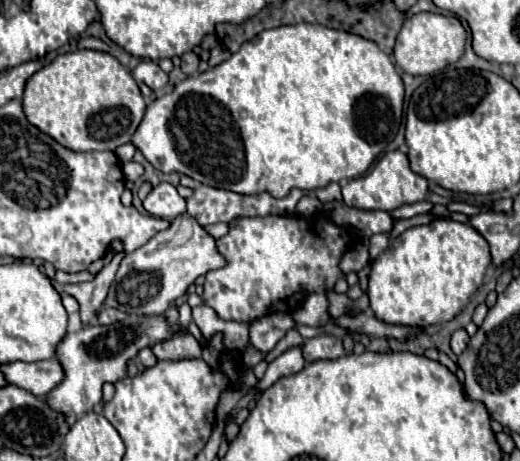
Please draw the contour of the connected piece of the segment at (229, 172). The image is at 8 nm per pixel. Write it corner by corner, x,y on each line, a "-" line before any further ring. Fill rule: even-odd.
298,23
298,25
284,25
276,29
266,29
252,41
244,43
228,61
200,73
194,77
188,77
180,81
174,91
158,97
152,105
148,105
146,115
136,129
132,143
142,151
142,155
162,173
184,173
192,177
198,183
216,187
216,189
228,189
234,193
272,193
272,197
286,197
294,187
302,191
314,191
320,189
332,181
350,179
366,173
366,169
372,165
372,161
386,149
386,145
396,137
396,131
402,123
402,101
404,101
404,85
400,75
396,73
390,57
378,49
374,41
362,39
352,33
334,31
322,25
310,25
310,23

